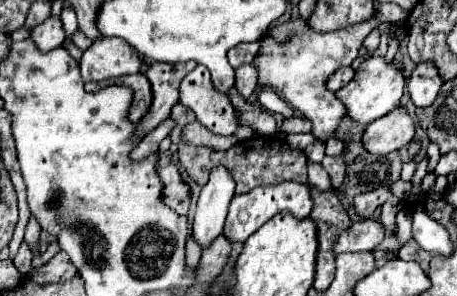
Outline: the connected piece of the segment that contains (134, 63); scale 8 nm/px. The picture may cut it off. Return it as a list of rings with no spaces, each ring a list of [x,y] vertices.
[[[100,37],[80,59],[84,81],[106,81],[130,73],[140,73],[142,55],[118,37]]]

